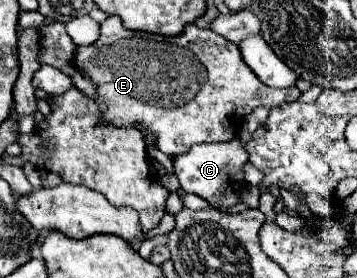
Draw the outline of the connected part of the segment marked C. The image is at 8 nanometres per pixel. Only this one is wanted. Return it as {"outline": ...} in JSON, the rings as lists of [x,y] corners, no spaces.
{"outline":[[[231,139],[227,143],[201,143],[195,145],[183,157],[175,157],[175,175],[181,183],[181,189],[187,193],[195,193],[203,197],[211,207],[219,211],[227,211],[229,207],[241,203],[241,189],[243,189],[243,165],[247,163],[247,153],[239,139]]]}

